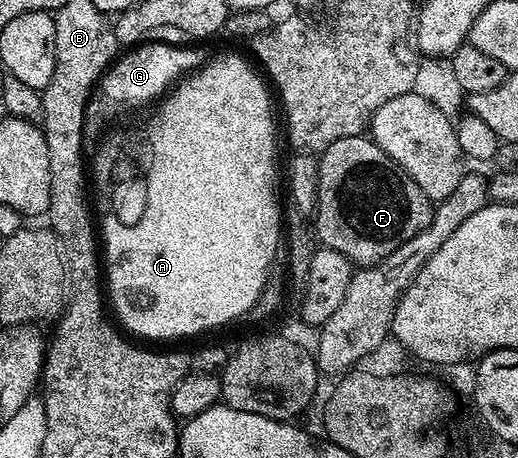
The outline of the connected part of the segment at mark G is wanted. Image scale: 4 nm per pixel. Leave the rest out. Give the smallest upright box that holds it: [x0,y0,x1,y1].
[83,41,209,144]

